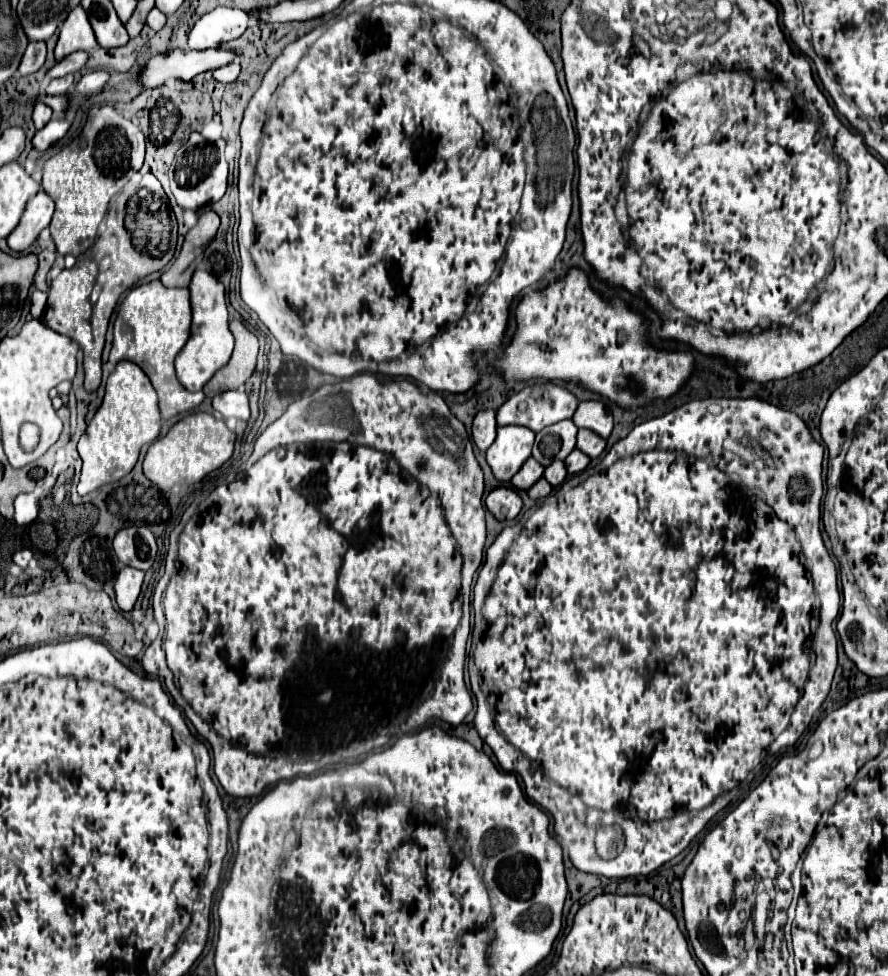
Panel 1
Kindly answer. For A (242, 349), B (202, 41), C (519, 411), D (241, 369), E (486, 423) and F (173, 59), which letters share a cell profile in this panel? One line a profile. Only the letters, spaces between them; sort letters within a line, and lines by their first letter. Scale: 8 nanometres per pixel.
A D
B
C
E
F

